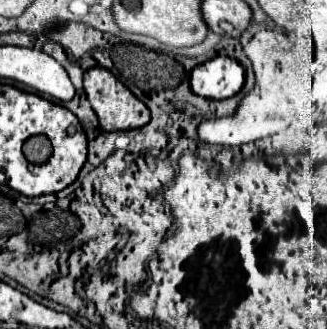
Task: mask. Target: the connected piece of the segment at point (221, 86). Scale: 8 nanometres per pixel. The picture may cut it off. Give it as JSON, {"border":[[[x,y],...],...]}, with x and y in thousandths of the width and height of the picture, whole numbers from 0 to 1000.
{"border":[[[667,167],[587,216],[587,277],[630,301],[697,301],[746,264],[746,204],[691,167]]]}

